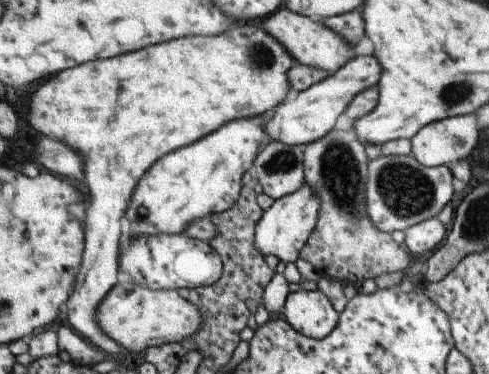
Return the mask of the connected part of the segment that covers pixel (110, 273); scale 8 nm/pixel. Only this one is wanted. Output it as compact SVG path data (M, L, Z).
M251 22L249 24L233 26L230 30L224 32L224 34L218 34L218 36L184 36L184 38L176 38L176 40L168 40L168 42L162 42L162 44L154 44L154 46L148 46L148 48L142 48L142 50L136 50L136 52L128 52L128 54L122 54L122 56L114 56L114 58L106 58L106 60L96 60L96 62L86 62L86 64L80 64L80 66L76 66L76 68L58 72L56 76L48 78L46 82L42 82L40 86L37 86L36 89L33 90L27 103L27 124L32 126L36 132L40 132L40 134L44 134L44 136L50 136L50 138L56 138L56 140L64 142L66 146L70 146L72 150L78 152L78 156L80 156L80 160L82 160L82 168L84 168L82 172L84 174L84 180L86 180L86 186L88 186L88 200L83 210L84 218L86 218L86 220L84 220L84 228L86 228L84 250L82 250L80 266L75 274L72 294L70 294L66 302L64 302L67 310L65 312L65 320L74 328L75 332L82 334L86 340L90 340L94 346L97 346L100 350L106 351L107 353L123 352L119 344L110 340L103 334L101 328L98 328L94 320L94 311L97 304L101 302L102 297L116 284L116 274L118 274L118 248L120 246L119 220L120 217L125 214L137 182L141 179L141 176L149 170L152 163L160 159L161 156L188 146L195 140L206 136L214 129L222 126L225 122L268 114L268 112L273 110L275 106L283 100L289 88L285 72L293 64L294 60L285 51L285 48L276 39L272 40L270 35L260 27L259 23Z

